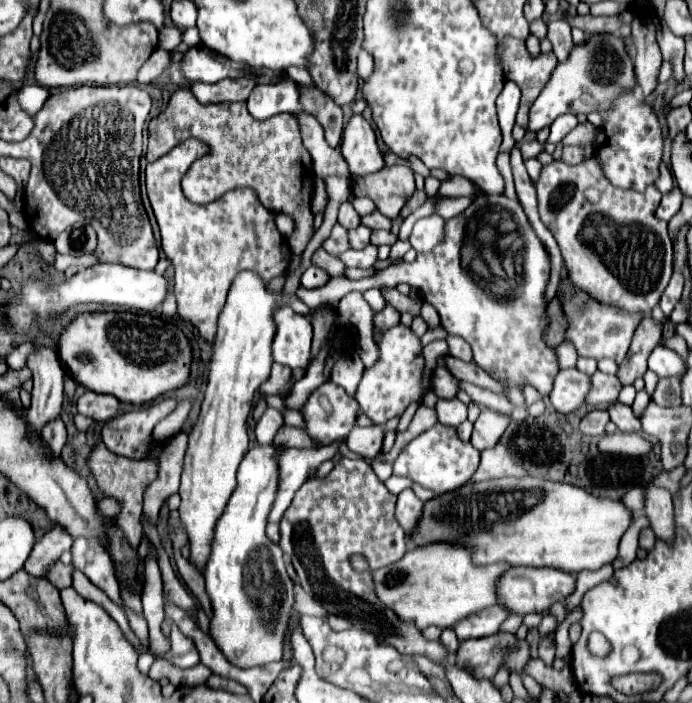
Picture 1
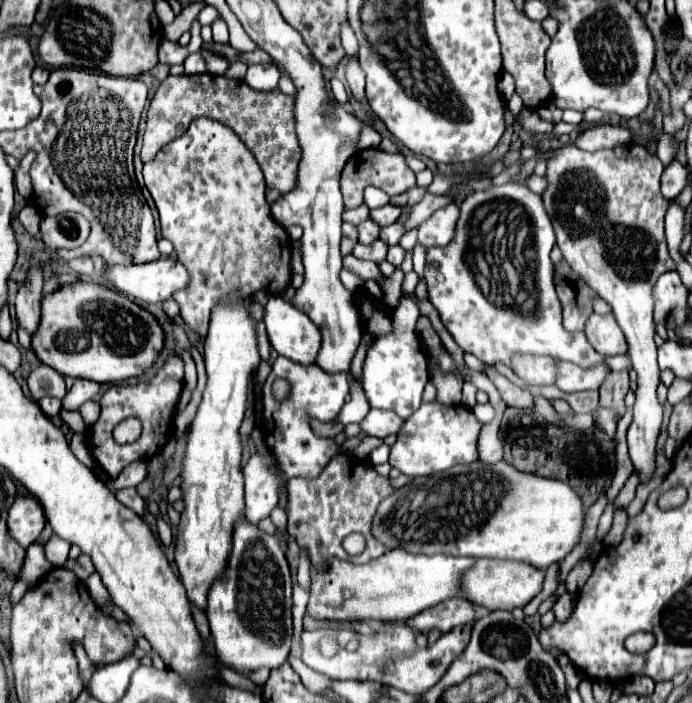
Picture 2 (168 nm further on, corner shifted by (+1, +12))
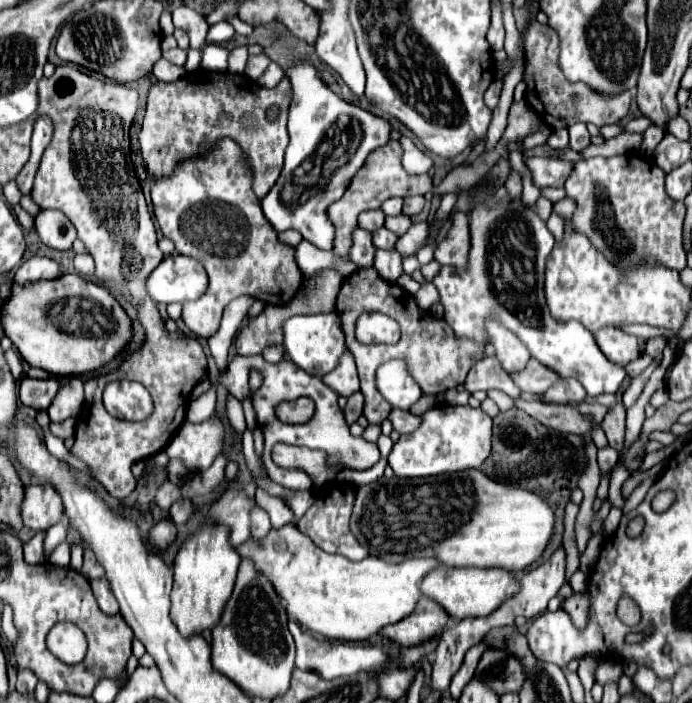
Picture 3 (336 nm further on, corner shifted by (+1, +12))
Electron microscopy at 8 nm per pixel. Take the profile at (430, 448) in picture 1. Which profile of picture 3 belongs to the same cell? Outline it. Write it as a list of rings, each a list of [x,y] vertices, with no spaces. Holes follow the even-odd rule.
[[[437,405],[421,416],[421,426],[413,434],[405,434],[393,444],[389,466],[401,478],[435,476],[463,468],[479,468],[491,454],[491,428],[493,420],[481,408]]]

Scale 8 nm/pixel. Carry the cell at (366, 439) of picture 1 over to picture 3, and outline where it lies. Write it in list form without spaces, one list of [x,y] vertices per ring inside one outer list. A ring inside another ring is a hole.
[[[397,408],[391,410],[389,420],[391,420],[391,424],[393,424],[393,430],[397,430],[399,434],[411,434],[411,432],[421,424],[419,416],[415,416],[415,414],[411,414],[411,412],[399,412]]]

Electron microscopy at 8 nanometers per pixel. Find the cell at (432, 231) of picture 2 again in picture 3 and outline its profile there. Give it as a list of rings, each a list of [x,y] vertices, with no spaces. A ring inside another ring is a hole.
[[[455,212],[451,216],[451,228],[447,236],[435,248],[435,260],[439,264],[463,268],[467,262],[469,252],[469,228],[467,228],[467,214]]]

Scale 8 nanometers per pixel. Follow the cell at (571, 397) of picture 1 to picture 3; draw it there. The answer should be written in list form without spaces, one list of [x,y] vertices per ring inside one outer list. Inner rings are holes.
[[[491,320],[491,324],[487,324],[487,334],[491,336],[491,344],[495,346],[501,366],[509,374],[521,372],[527,366],[531,354],[529,354],[527,346],[513,332],[507,332],[507,328],[503,328],[501,324],[495,324]]]

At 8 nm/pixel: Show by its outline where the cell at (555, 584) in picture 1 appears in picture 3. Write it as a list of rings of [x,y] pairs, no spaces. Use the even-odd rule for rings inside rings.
[[[439,566],[435,572],[429,572],[421,584],[423,594],[431,596],[437,600],[437,604],[443,604],[451,616],[457,620],[467,618],[467,616],[487,616],[495,608],[499,608],[503,602],[513,598],[521,584],[515,578],[513,572],[507,572],[503,568],[475,568],[475,566],[465,566],[465,568],[451,568],[451,566]]]

